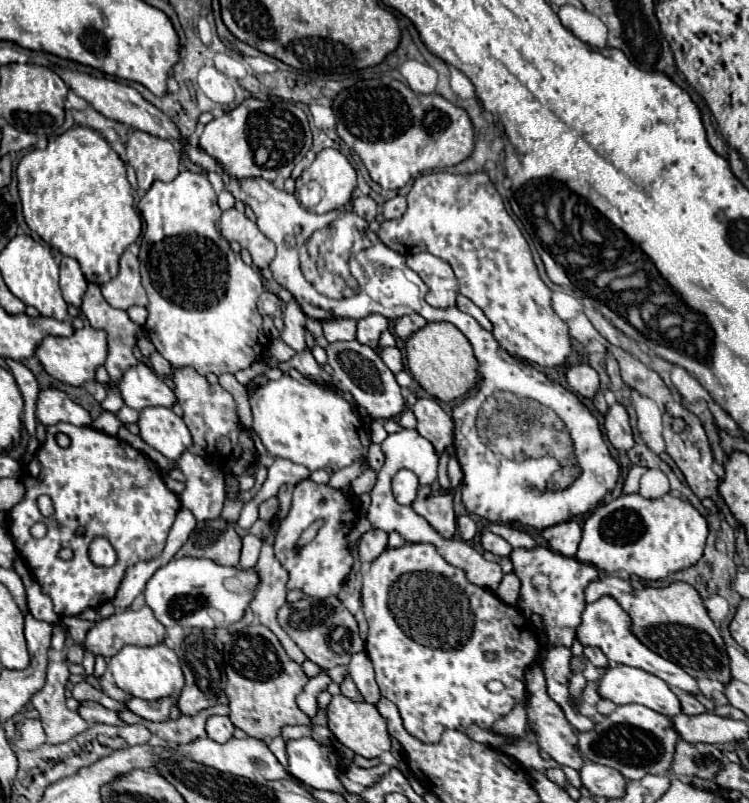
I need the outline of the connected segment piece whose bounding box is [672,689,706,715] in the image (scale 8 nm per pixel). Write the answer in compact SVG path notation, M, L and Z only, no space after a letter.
M672 689L676 693L676 697L680 699L680 705L682 705L682 713L686 715L700 715L700 713L706 713L704 705L690 693L686 691L680 691L680 689Z

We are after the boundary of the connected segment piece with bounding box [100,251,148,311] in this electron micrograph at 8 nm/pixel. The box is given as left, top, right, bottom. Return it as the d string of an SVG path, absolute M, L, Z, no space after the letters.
M124 251L120 257L120 271L118 275L102 285L102 297L118 309L128 309L132 305L146 305L146 291L140 283L140 273L138 273L138 257L132 255L130 251Z

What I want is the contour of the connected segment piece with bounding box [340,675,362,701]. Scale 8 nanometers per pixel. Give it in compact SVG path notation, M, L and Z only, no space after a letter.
M346 675L344 681L340 683L340 691L342 691L346 697L354 699L354 701L362 701L362 695L360 695L360 691L356 689L356 685L354 685L354 681L352 681L350 675Z

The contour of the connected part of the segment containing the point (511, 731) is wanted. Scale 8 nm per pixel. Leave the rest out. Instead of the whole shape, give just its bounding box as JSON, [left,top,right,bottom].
[494,703,528,737]

